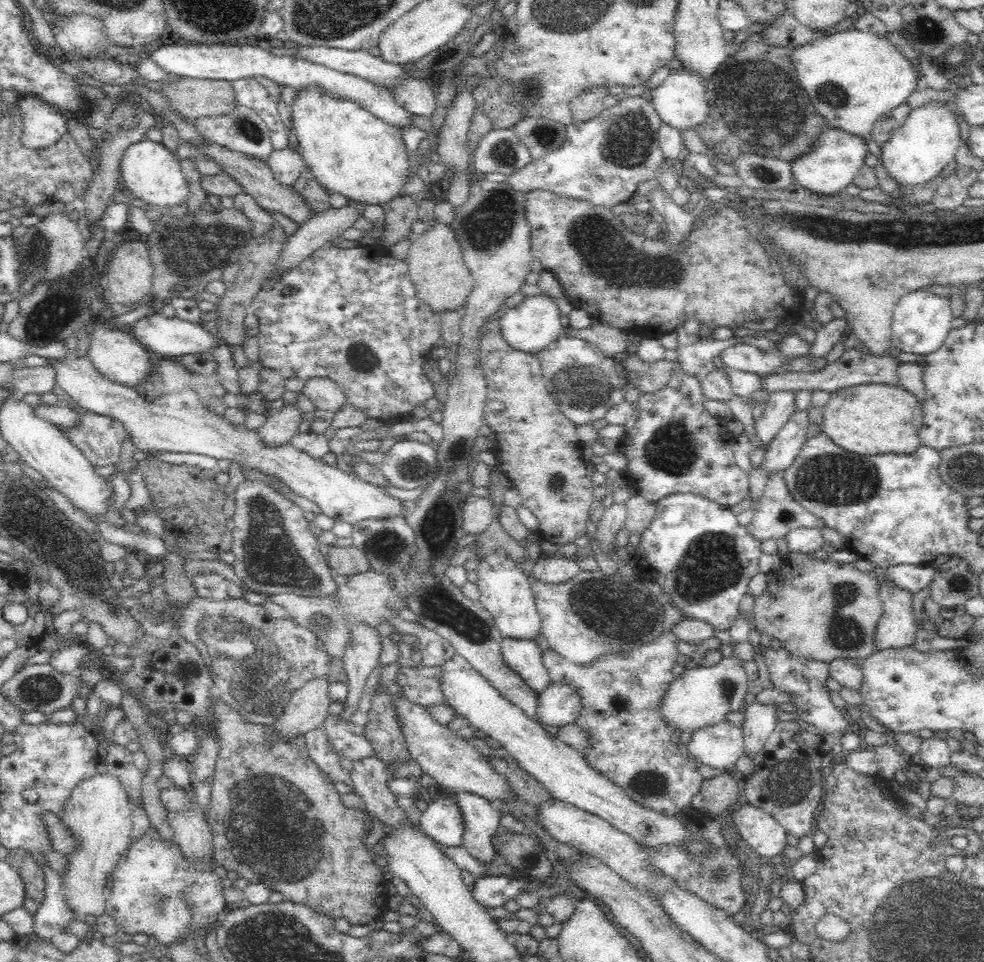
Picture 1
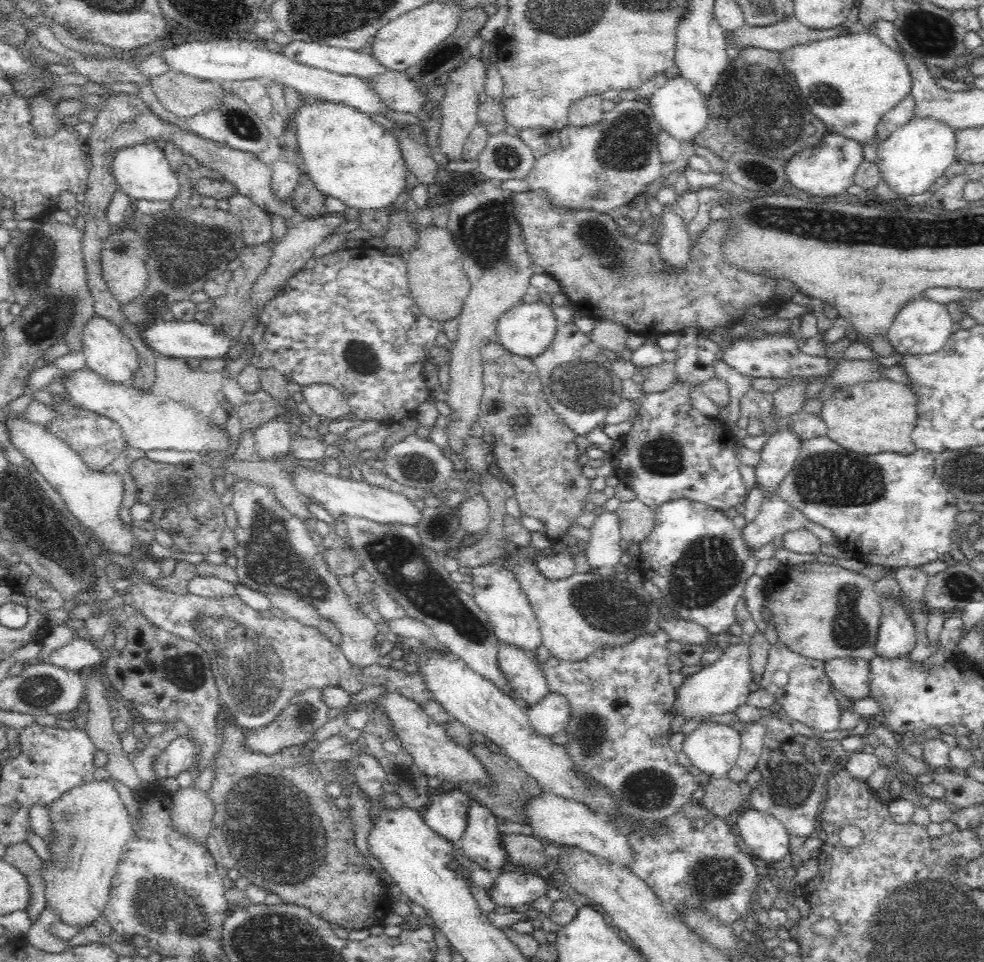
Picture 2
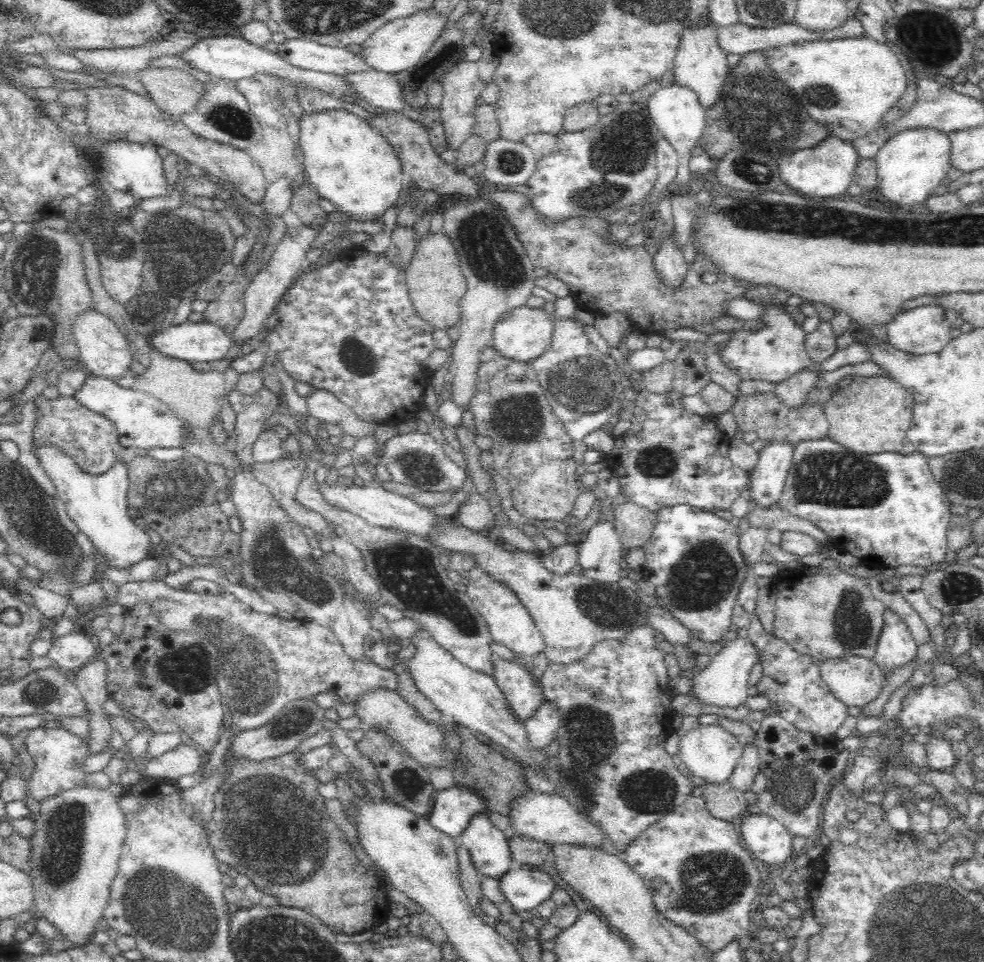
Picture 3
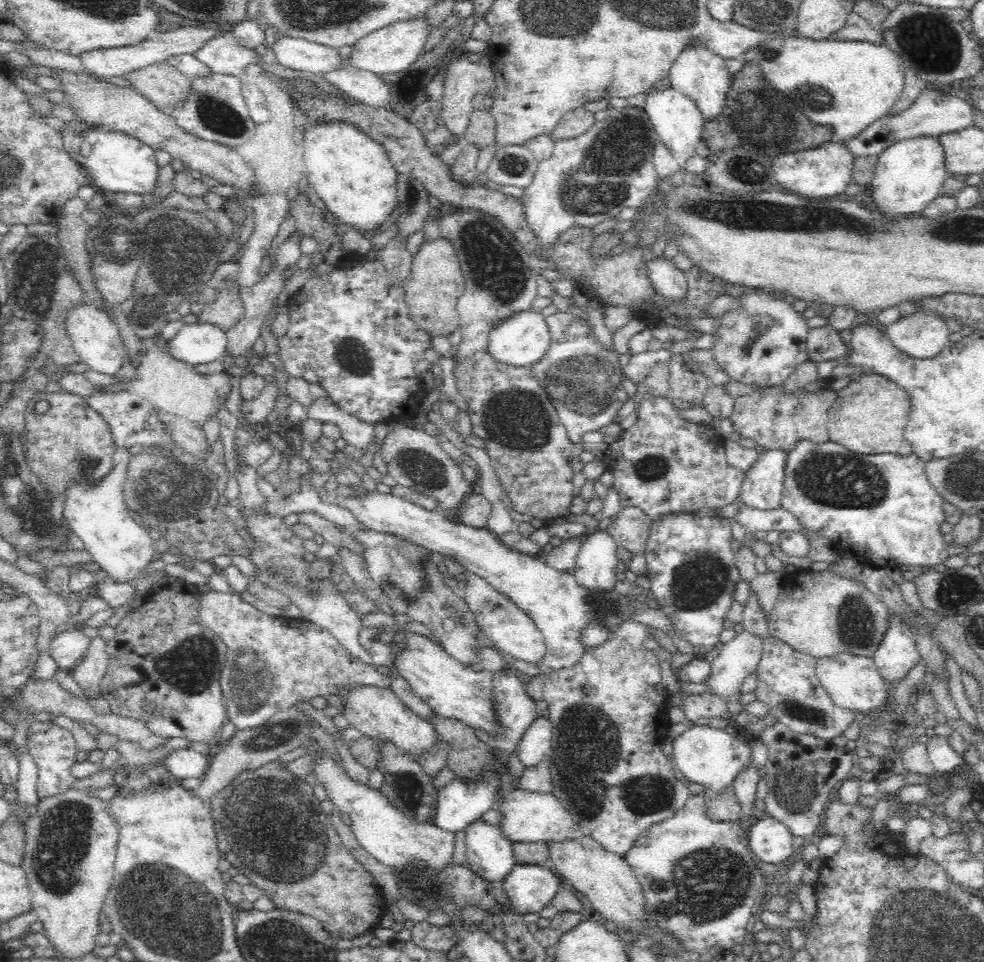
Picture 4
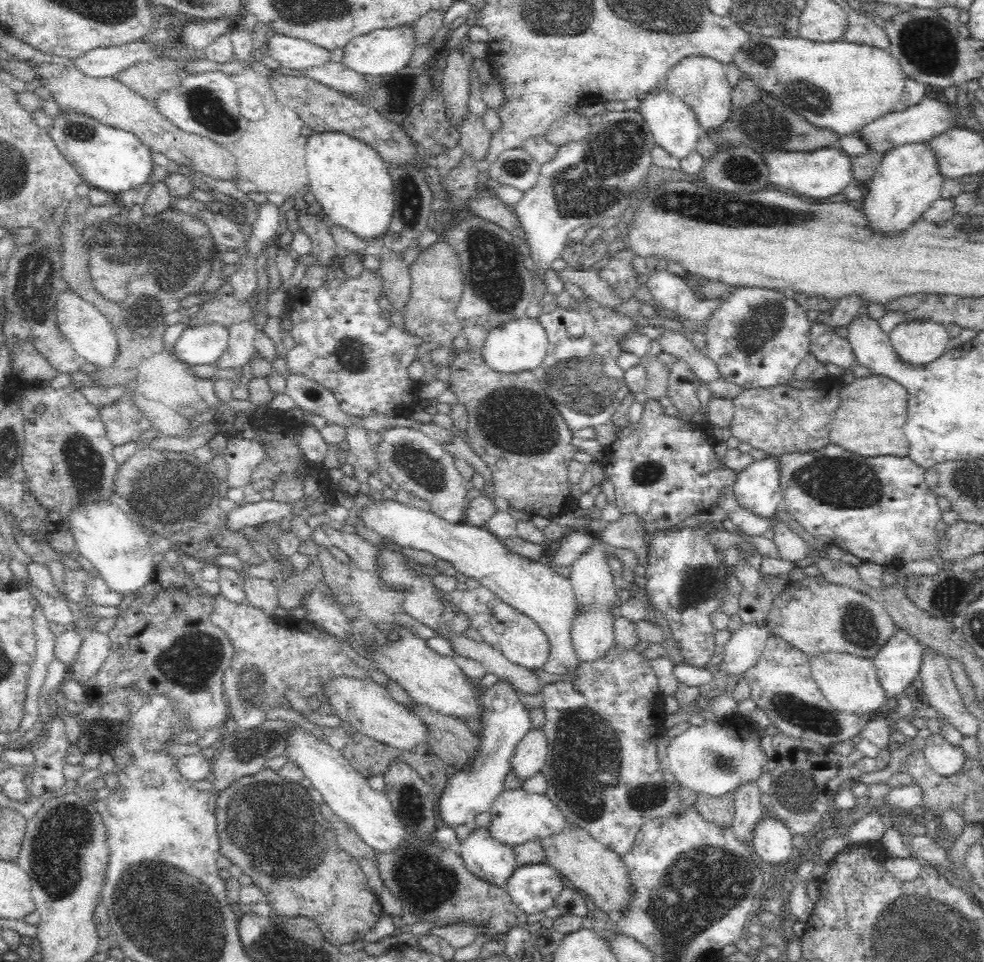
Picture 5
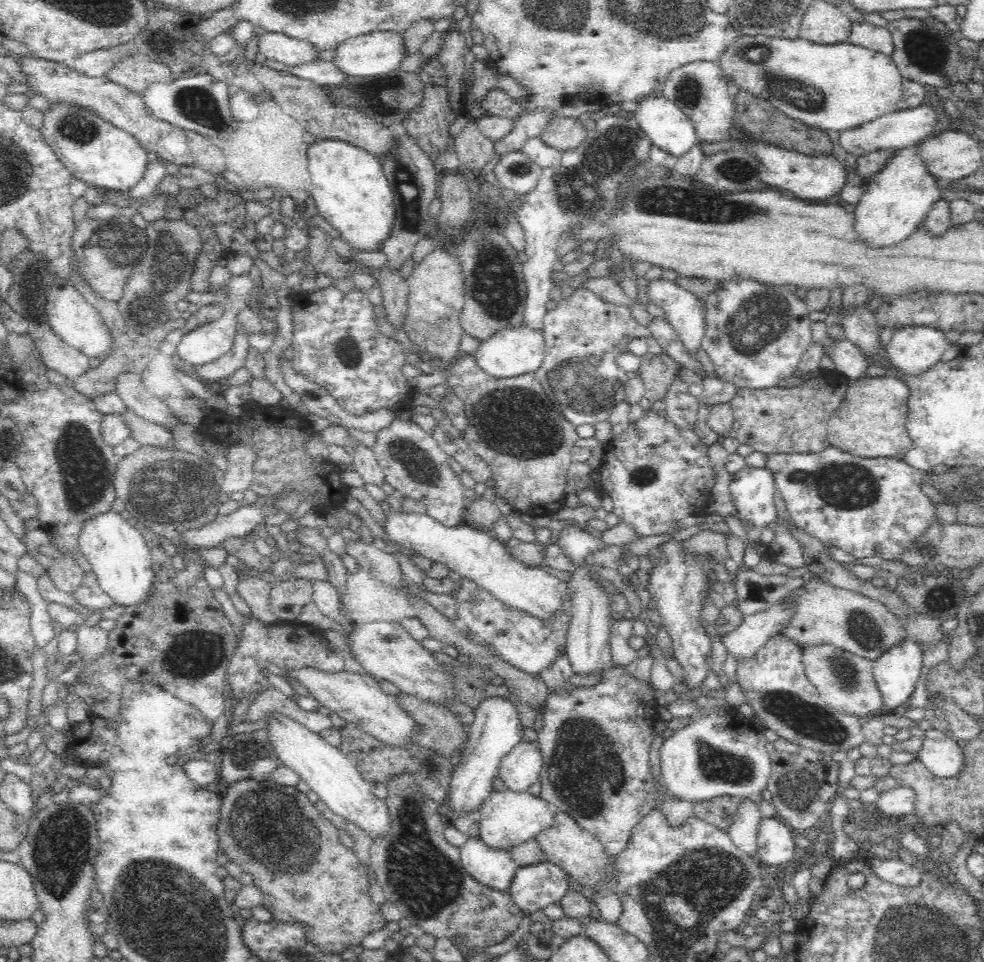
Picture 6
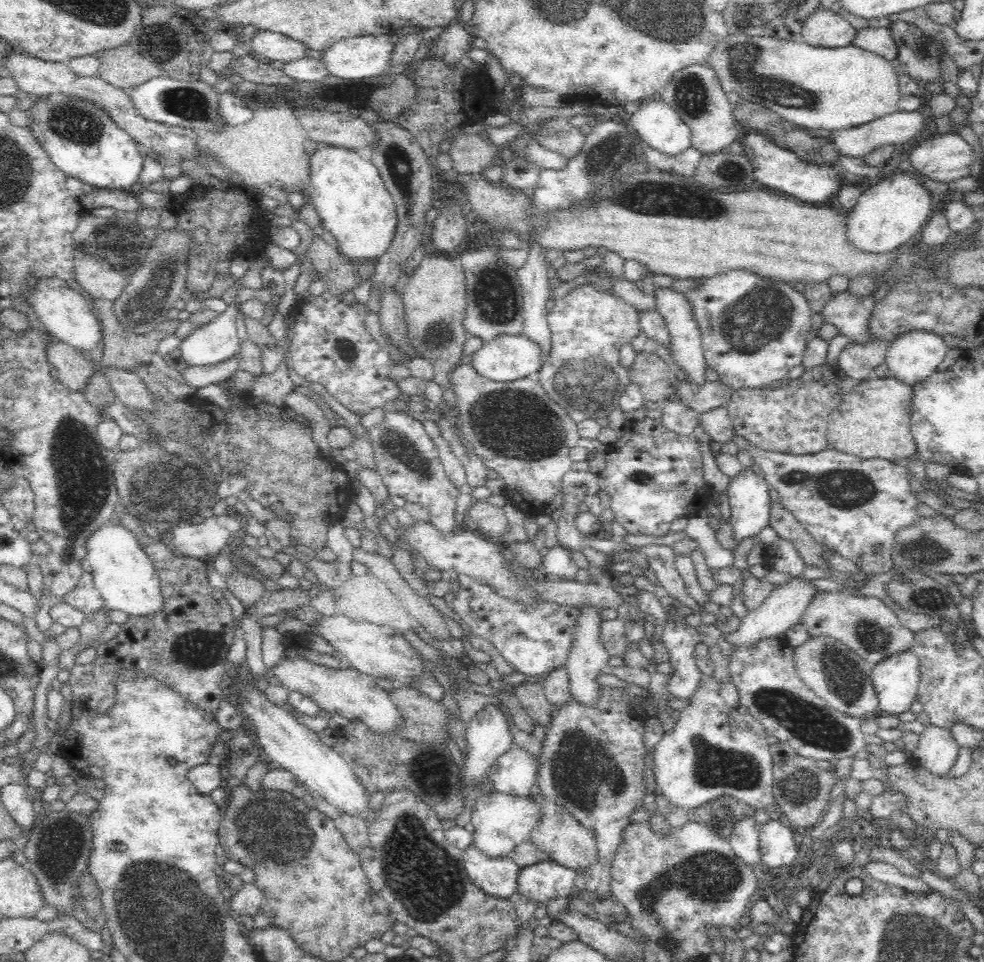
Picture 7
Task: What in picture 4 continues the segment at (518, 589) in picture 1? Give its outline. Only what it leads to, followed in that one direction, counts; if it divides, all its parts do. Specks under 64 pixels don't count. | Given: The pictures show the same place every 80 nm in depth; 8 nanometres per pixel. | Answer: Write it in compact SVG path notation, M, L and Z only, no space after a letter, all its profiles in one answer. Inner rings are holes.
M469 573L463 575L463 578L466 580L464 603L474 615L476 627L484 641L500 648L504 654L512 656L514 660L538 666L545 658L547 647L541 631L534 622L518 607L512 605L506 597L496 593L484 579Z

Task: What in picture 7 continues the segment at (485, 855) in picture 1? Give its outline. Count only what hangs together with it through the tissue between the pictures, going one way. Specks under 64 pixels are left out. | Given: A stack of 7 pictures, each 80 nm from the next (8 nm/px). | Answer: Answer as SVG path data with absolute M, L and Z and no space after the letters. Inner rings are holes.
M470 844L466 850L462 850L462 864L468 879L484 894L498 900L515 899L521 868L512 859L490 860Z

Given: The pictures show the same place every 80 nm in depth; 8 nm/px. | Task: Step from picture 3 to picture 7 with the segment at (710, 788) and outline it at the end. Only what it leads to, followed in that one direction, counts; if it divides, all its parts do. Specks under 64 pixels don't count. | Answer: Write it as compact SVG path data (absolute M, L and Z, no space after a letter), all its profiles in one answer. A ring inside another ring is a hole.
M730 795L712 799L687 814L690 822L708 826L712 828L712 832L720 833L720 836L728 841L738 820L755 817L753 807Z

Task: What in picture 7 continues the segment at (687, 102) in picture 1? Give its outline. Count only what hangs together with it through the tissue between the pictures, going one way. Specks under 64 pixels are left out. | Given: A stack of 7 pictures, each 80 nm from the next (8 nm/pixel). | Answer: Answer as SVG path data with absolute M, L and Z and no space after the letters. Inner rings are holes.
M657 97L639 102L631 115L630 128L641 143L672 157L690 148L690 129Z

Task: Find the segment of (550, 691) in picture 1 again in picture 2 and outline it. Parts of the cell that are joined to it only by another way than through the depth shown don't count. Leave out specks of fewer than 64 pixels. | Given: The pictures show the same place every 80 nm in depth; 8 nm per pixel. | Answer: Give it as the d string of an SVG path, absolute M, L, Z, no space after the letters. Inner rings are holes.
M547 694L538 702L524 711L529 727L534 730L536 737L548 737L563 732L569 720L569 706L557 694Z

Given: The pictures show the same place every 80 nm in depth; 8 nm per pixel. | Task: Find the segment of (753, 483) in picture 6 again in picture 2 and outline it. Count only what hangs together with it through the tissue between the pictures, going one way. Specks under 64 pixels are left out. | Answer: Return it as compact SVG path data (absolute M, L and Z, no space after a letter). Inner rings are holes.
M780 430L766 440L760 451L761 460L755 466L755 484L763 498L779 494L780 484L793 468L801 439L790 430Z

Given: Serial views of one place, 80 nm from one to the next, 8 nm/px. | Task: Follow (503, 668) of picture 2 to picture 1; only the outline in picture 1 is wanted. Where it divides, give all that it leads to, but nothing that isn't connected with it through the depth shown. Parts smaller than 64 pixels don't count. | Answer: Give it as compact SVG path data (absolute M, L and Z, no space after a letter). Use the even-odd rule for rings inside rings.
M503 638L501 643L503 664L522 680L526 689L538 696L551 684L542 654L536 642Z

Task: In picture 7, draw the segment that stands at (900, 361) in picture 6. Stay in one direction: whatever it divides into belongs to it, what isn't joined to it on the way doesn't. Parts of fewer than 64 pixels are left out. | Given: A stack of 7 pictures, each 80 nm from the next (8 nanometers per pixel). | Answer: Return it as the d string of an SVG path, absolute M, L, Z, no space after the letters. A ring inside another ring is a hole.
M921 331L908 332L887 348L885 362L889 376L911 387L924 382L937 371L948 349L940 336Z

